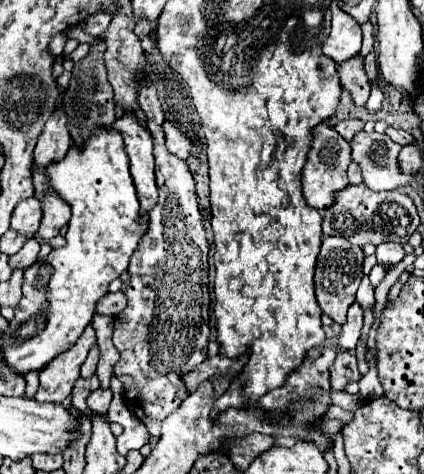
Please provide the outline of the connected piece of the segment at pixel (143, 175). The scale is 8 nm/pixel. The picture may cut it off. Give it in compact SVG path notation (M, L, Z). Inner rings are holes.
M118 118L114 128L122 132L126 154L130 158L130 174L134 178L134 186L140 198L142 212L150 212L158 202L158 188L154 176L154 154L152 154L152 138L140 126L138 118Z

